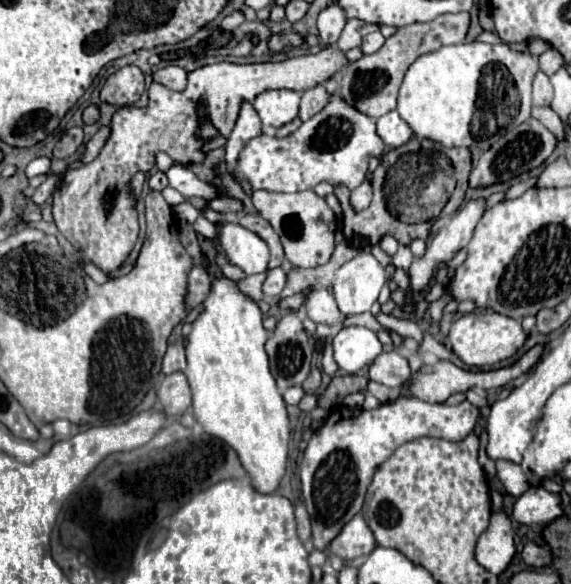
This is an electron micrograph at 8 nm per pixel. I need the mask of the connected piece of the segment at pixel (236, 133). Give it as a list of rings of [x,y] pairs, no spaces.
[[[242,102],[236,126],[234,126],[234,130],[232,130],[232,134],[228,136],[228,142],[226,142],[228,172],[234,170],[234,158],[238,158],[238,150],[242,150],[242,146],[258,134],[262,134],[262,122],[260,122],[254,106],[250,102]]]

